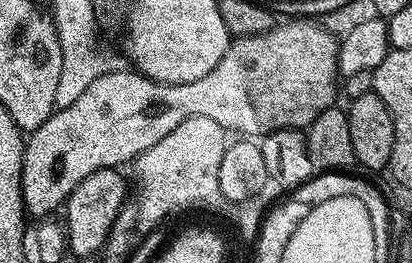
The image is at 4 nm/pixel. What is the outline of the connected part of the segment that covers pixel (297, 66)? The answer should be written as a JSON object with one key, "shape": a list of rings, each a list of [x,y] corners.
{"shape":[[[290,18],[287,24],[282,22],[275,23],[274,27],[268,29],[267,32],[260,34],[252,34],[251,36],[239,36],[231,39],[227,48],[227,53],[221,58],[220,62],[204,78],[200,78],[196,82],[188,82],[187,85],[178,87],[160,86],[158,82],[150,80],[142,72],[137,70],[129,70],[130,72],[119,72],[113,70],[104,73],[102,77],[96,78],[88,90],[80,95],[72,106],[64,106],[57,109],[48,118],[48,122],[44,122],[44,126],[40,126],[35,132],[29,133],[25,137],[25,148],[23,150],[23,166],[22,166],[22,201],[26,207],[27,213],[31,217],[46,218],[54,211],[61,209],[67,198],[72,194],[72,190],[76,190],[76,186],[80,186],[80,182],[84,182],[84,178],[88,178],[88,174],[96,174],[96,170],[104,170],[112,168],[121,169],[121,164],[129,165],[137,160],[140,154],[144,154],[144,150],[152,150],[152,146],[156,146],[156,142],[160,142],[160,138],[168,138],[168,134],[172,134],[172,130],[176,130],[176,126],[180,126],[180,122],[184,122],[193,116],[200,118],[212,118],[212,122],[216,122],[221,128],[225,128],[234,134],[241,134],[246,138],[261,138],[267,136],[269,132],[275,132],[281,128],[305,129],[314,121],[325,108],[331,107],[335,103],[334,87],[339,87],[340,73],[338,71],[338,46],[339,41],[334,33],[323,27],[321,23],[315,22],[310,18]]]}

